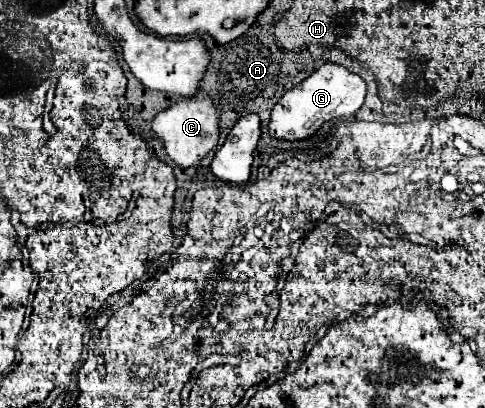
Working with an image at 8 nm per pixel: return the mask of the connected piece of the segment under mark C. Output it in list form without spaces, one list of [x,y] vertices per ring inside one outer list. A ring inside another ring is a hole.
[[[196,94],[192,98],[182,98],[166,110],[158,112],[152,120],[152,132],[164,142],[164,150],[170,160],[180,168],[190,168],[200,162],[218,144],[218,114],[210,98]]]

